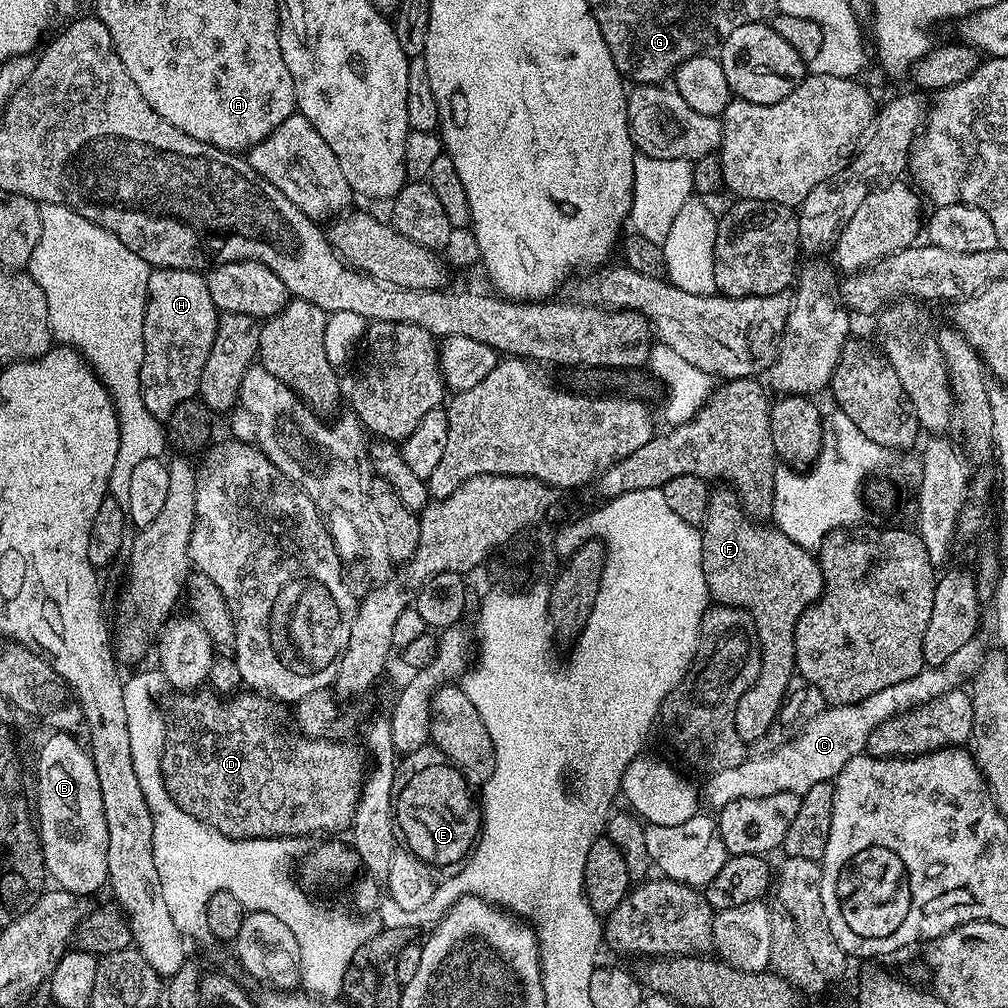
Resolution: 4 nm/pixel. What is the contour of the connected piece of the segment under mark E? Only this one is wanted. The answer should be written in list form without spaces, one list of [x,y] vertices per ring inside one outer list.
[[[428,762],[402,784],[394,796],[394,824],[408,851],[413,852],[423,864],[436,868],[463,861],[473,851],[480,835],[482,808],[477,797],[476,800],[472,797],[473,789],[460,769],[448,762]]]

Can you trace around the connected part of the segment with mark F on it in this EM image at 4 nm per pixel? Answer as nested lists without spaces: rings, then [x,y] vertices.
[[[720,486],[708,497],[708,513],[702,525],[700,537],[702,538],[702,574],[706,578],[706,586],[708,587],[708,595],[715,603],[729,604],[735,608],[745,608],[747,612],[752,614],[756,629],[758,630],[758,638],[760,639],[760,653],[762,654],[762,666],[758,678],[754,682],[754,686],[750,686],[750,690],[746,690],[746,694],[742,694],[742,698],[738,698],[738,706],[734,714],[734,722],[738,726],[738,734],[744,739],[745,745],[755,745],[759,740],[765,736],[770,730],[772,724],[777,723],[780,715],[780,707],[783,706],[784,701],[794,684],[794,677],[797,675],[796,670],[796,646],[794,644],[794,636],[796,634],[796,623],[798,618],[808,609],[813,602],[820,599],[820,595],[824,593],[824,575],[820,569],[819,559],[809,549],[802,547],[798,542],[791,540],[785,532],[780,531],[775,526],[763,528],[763,523],[757,522],[755,519],[749,517],[748,513],[744,511],[741,503],[736,498],[735,492],[727,486]]]

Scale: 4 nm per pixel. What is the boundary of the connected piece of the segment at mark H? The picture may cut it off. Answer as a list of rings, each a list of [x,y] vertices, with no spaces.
[[[152,268],[148,273],[148,301],[144,311],[142,370],[140,389],[146,410],[161,422],[167,421],[177,406],[195,397],[200,390],[202,366],[210,358],[220,313],[210,298],[207,279],[190,268]]]

